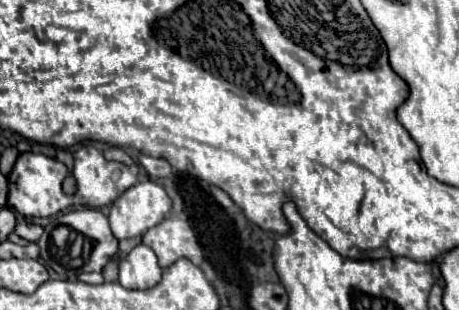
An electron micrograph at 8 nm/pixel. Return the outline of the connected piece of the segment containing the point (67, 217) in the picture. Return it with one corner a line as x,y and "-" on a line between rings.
79,208
79,210
71,210
71,212
55,216
53,222
45,228
45,234
39,240
39,244
47,244
51,228
59,226
59,224
65,224
65,226
73,228
75,232
87,236
85,250
83,250
85,260
79,262
79,268
65,266
65,272
61,272
61,278
71,280
71,274
77,276
79,272
101,272
103,266
115,256
117,238
113,236
109,222
107,222
107,216
101,210

